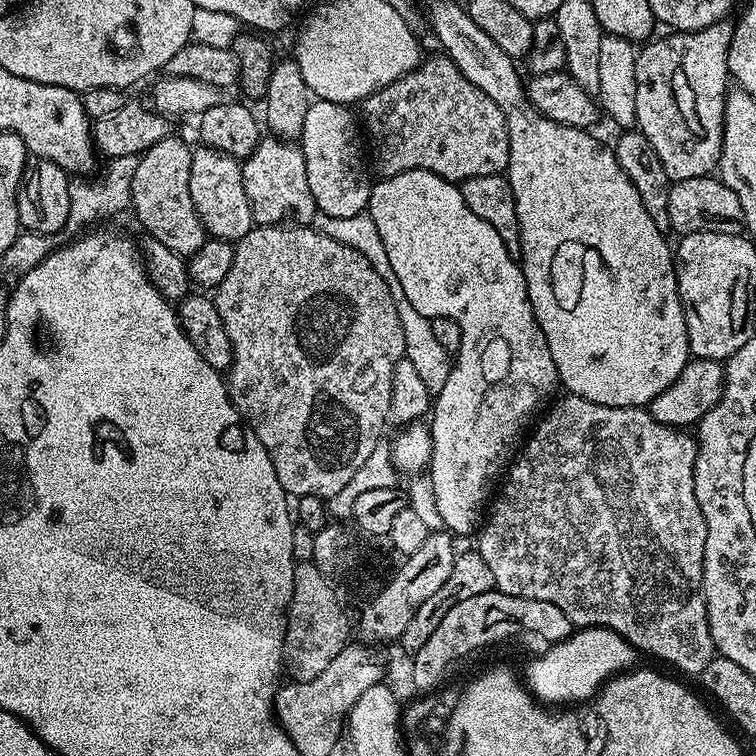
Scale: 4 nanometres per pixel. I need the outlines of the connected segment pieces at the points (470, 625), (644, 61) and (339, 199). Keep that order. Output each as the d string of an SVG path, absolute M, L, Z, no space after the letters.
M493 590L486 594L477 594L474 598L465 598L458 606L450 606L446 618L438 622L434 634L426 638L422 650L411 657L412 684L420 694L427 694L441 687L448 667L455 660L468 656L471 652L480 652L483 648L492 648L495 644L508 644L516 640L520 648L525 648L531 654L544 653L552 646L562 643L572 635L574 626L554 602L535 600L534 598L518 598L514 594L506 594Z
M725 18L697 32L673 31L668 34L672 36L645 43L636 53L636 128L647 138L650 146L654 146L658 158L662 158L669 181L698 178L717 171L720 151L724 149L724 98L730 91L728 51L733 27L733 21Z
M313 99L310 110L306 110L306 122L298 141L306 158L310 194L317 209L330 218L354 218L354 214L367 209L372 193L373 181L368 180L368 172L364 169L366 156L362 151L362 132L352 112L351 107Z

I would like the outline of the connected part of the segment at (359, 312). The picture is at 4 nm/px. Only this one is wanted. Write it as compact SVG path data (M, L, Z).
M285 222L282 224L254 226L250 230L250 234L246 234L240 240L235 241L234 262L230 262L230 272L226 274L226 278L222 278L222 282L214 290L214 299L216 309L218 310L218 318L222 318L222 322L226 326L226 334L230 334L230 346L232 347L232 364L228 367L226 373L228 393L232 399L232 404L240 411L240 419L251 428L253 434L258 438L258 442L262 442L266 454L270 454L270 462L274 466L274 474L278 474L278 482L282 482L285 492L292 498L302 496L323 496L327 498L338 494L338 490L342 490L342 486L346 486L346 482L350 482L350 478L354 478L354 474L358 474L362 462L366 462L366 458L370 458L370 454L374 454L374 450L381 447L382 440L380 440L380 435L384 432L384 424L387 425L389 423L388 411L390 410L390 390L392 389L392 379L394 378L394 366L400 360L405 359L402 318L398 318L398 306L394 306L394 298L390 294L390 286L386 286L386 282L382 282L382 274L378 274L378 270L374 270L374 266L370 266L370 262L358 250L354 250L350 246L346 246L326 234L322 234L315 226L309 226L304 222Z

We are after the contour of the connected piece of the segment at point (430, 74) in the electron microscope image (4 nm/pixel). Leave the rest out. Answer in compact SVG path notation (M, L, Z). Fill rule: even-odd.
M437 54L421 59L413 72L390 82L362 102L362 132L370 160L376 163L381 177L402 174L406 170L430 170L442 178L459 182L466 178L478 178L486 174L501 175L508 166L508 131L502 110L454 62L449 56Z

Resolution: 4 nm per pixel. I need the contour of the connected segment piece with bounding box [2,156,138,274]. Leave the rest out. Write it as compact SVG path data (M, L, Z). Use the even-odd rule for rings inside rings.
M115 156L107 161L107 168L102 176L84 177L78 176L69 181L70 186L70 207L68 221L61 232L51 232L45 236L40 232L21 231L16 240L6 250L2 258L2 264L8 268L17 268L17 273L29 272L42 258L46 258L54 250L63 247L71 239L87 231L96 220L106 218L114 213L125 212L131 205L132 184L134 171L137 169L138 158L135 156Z

